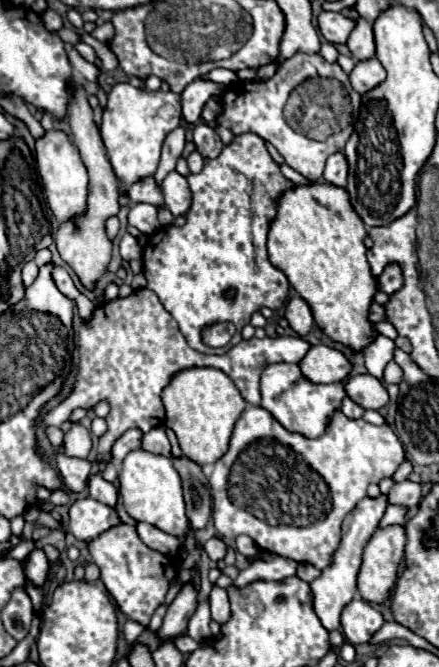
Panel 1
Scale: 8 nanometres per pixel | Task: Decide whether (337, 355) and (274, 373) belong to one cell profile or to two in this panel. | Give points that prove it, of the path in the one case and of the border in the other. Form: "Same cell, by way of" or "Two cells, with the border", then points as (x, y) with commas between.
Two cells, with the border (298, 363), (303, 376), (311, 382), (317, 384), (344, 383)

